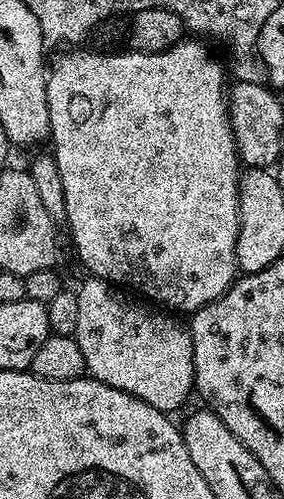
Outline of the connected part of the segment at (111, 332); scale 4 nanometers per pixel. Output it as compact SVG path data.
M88 276L87 282L77 289L78 318L77 331L75 332L75 342L77 347L81 347L81 355L85 355L85 363L87 364L87 373L94 380L105 383L109 387L117 387L117 391L125 391L129 395L133 395L137 399L141 399L145 403L149 403L149 407L157 407L162 413L168 415L174 414L174 409L179 409L187 401L187 396L193 393L195 389L195 364L193 363L193 343L191 342L191 331L186 324L178 325L171 316L166 312L160 311L158 308L147 310L142 309L139 305L134 305L131 301L126 301L122 297L120 290L112 285L110 281L103 281L99 277Z

